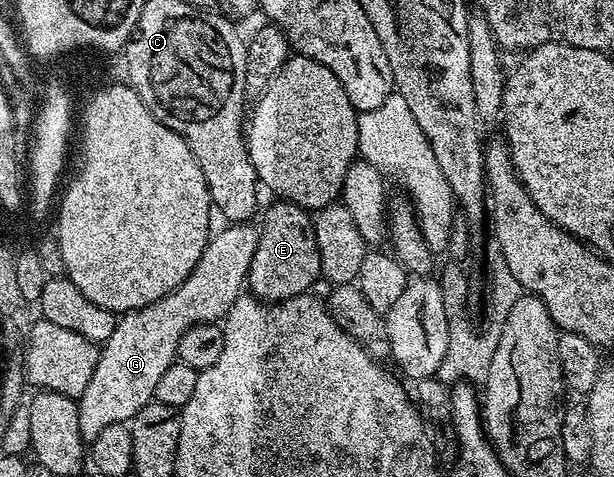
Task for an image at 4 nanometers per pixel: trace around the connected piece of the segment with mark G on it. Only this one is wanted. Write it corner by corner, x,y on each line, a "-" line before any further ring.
242,222
229,224
222,232
214,231
205,241
205,249
199,262
188,278
174,292
151,302
134,312
124,313
118,319
115,330
111,330
111,338
100,345
99,362
95,366
95,374
91,374
91,382
87,382
87,390
77,400
79,410
79,434
86,442
99,438
99,433
106,426
123,424
133,419
133,415
153,400
155,386
159,378
177,360
177,343
185,331
202,322
217,322
225,317
231,306
243,295
249,279
251,258
255,258
258,229
252,223

